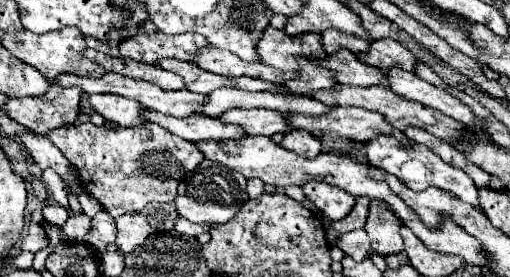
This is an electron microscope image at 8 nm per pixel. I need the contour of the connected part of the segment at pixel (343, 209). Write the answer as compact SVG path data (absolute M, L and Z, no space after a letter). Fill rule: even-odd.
M308 183L302 189L304 189L306 197L324 215L328 215L334 221L346 217L352 211L354 203L356 203L356 197L352 197L348 191L344 191L336 185L330 185L330 183Z

